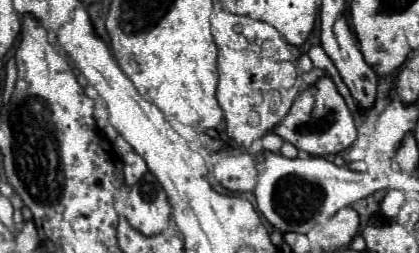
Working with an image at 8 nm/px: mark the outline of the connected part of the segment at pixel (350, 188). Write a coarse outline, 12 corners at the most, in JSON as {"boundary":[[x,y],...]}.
{"boundary":[[263,152],[257,208],[307,234],[373,194],[367,172]]}

